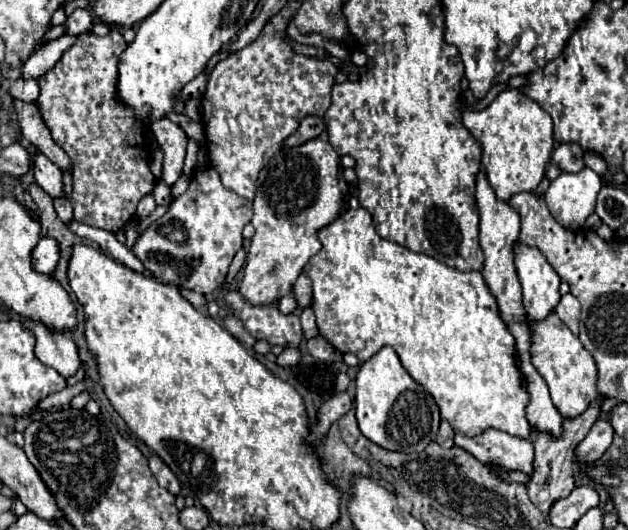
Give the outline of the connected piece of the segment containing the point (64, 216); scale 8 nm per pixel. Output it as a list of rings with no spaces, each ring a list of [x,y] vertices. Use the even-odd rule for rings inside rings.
[[[53,198],[53,206],[57,216],[67,224],[69,220],[73,220],[73,210],[71,210],[71,202],[65,198]]]

